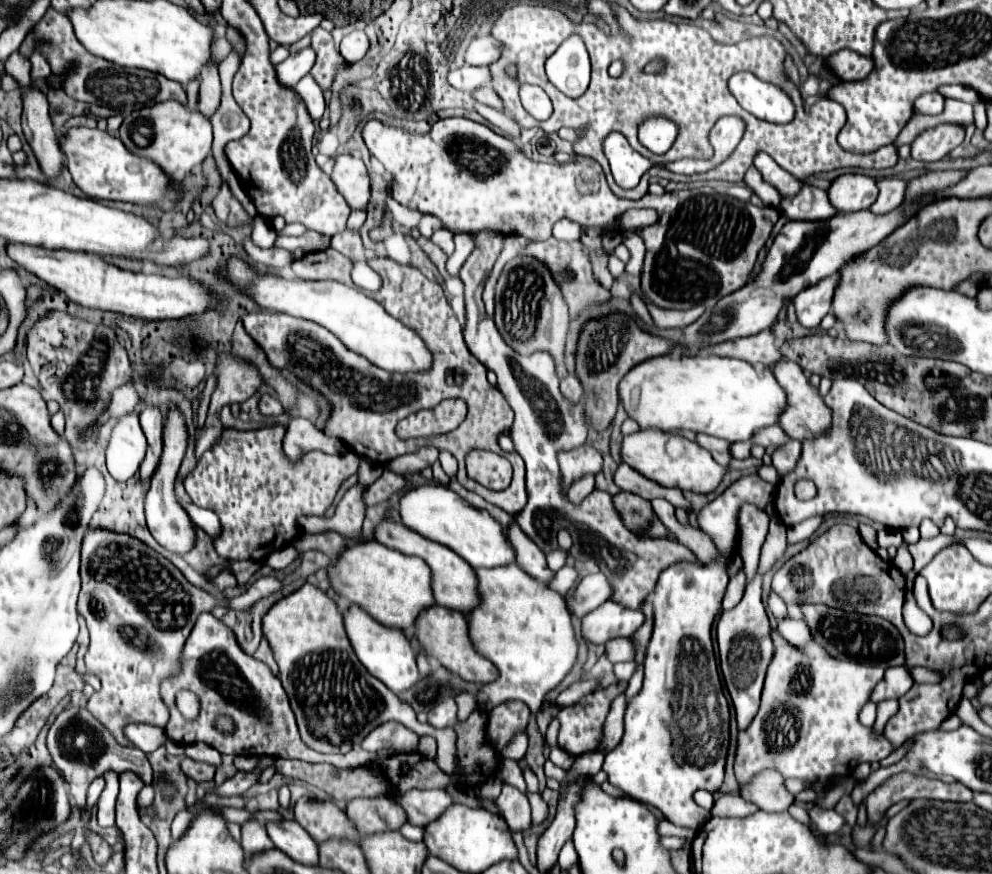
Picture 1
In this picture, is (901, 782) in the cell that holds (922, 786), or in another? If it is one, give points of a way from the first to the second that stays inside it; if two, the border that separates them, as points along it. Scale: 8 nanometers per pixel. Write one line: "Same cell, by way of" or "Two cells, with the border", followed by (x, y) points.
Same cell, by way of (912, 779)

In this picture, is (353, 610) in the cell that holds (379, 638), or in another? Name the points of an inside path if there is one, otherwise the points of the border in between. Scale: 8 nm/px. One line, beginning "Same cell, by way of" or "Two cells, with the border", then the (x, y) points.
Same cell, by way of (369, 636)

